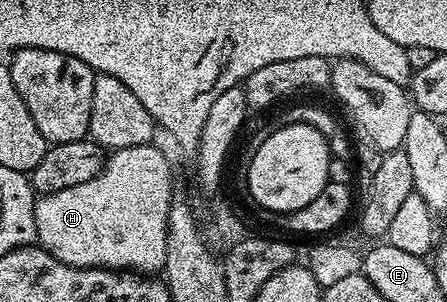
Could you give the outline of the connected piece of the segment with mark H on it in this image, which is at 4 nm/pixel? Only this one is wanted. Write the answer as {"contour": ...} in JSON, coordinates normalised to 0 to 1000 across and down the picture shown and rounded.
{"contour":[[[347,477],[271,490],[255,500],[230,566],[208,596],[143,632],[119,632],[78,659],[85,811],[114,838],[136,874],[172,887],[226,887],[347,914],[374,861],[374,745],[383,646],[383,536]]]}

